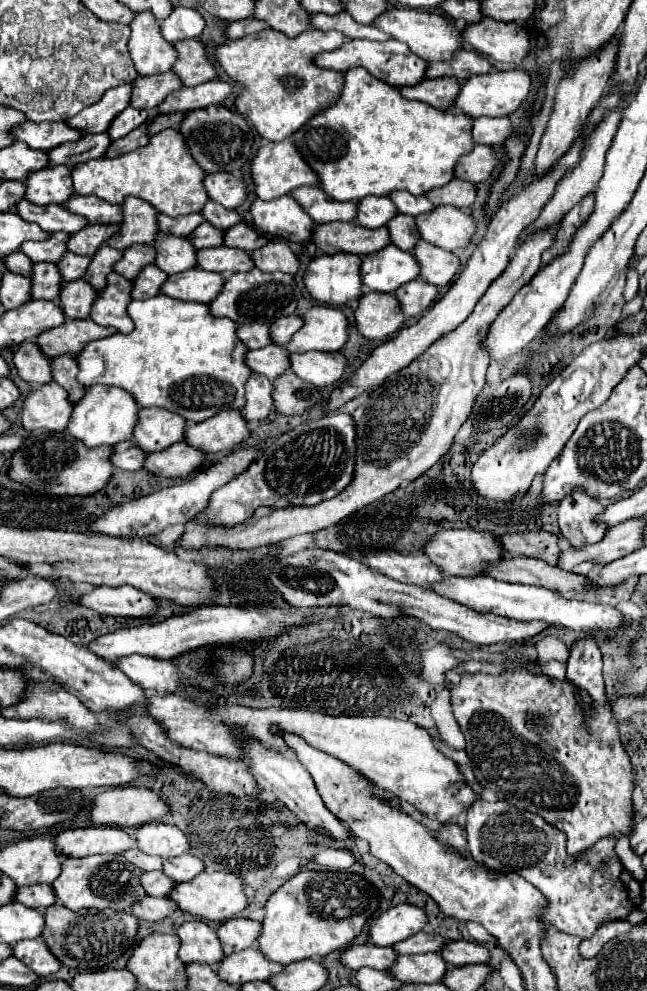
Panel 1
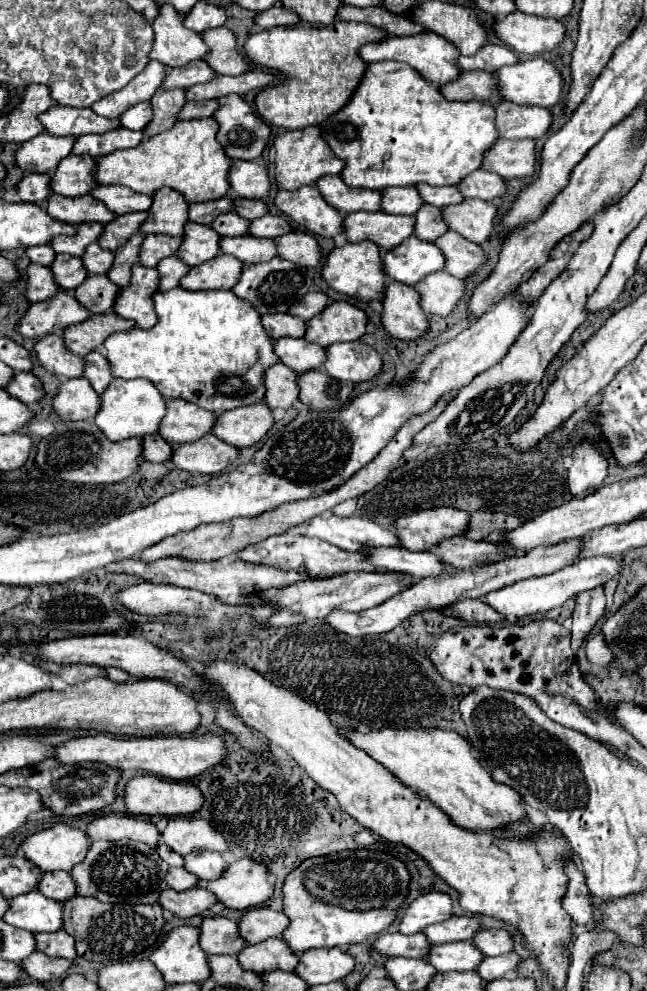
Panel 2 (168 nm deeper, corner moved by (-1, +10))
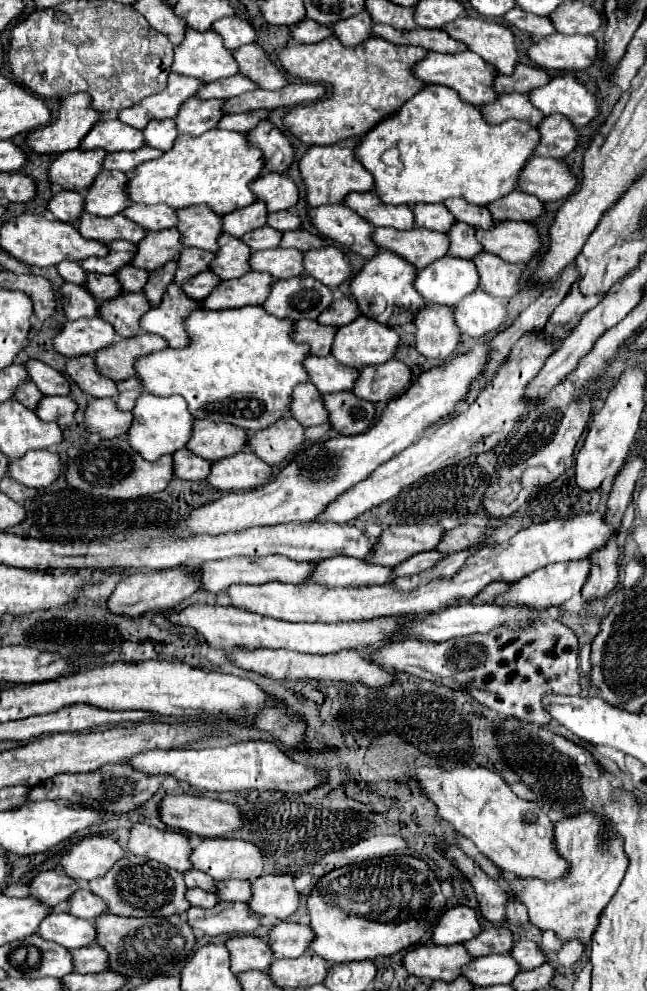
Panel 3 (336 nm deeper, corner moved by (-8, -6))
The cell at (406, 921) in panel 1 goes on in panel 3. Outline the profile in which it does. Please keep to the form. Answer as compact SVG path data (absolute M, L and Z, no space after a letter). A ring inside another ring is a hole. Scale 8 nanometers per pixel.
M454 906L442 912L436 926L432 928L432 944L450 946L478 936L482 930L478 914L468 906Z

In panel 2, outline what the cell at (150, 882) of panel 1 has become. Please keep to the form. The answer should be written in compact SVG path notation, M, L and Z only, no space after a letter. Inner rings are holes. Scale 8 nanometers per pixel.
M173 868L171 874L167 876L167 884L173 890L187 890L187 888L195 888L199 882L199 878L195 878L191 872L187 872L185 868Z

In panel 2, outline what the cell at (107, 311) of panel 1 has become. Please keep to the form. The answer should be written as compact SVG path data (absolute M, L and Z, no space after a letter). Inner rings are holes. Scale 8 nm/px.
M135 264L131 286L123 288L115 300L113 312L121 318L135 320L139 328L151 328L157 324L157 312L151 304L151 296L159 290L157 268Z

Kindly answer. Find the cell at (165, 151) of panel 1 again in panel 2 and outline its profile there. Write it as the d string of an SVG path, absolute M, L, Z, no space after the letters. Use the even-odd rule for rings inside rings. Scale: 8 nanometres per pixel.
M213 118L185 122L179 120L171 130L159 132L159 136L151 136L135 148L117 150L99 158L95 178L101 180L99 184L121 184L149 196L153 196L163 186L171 186L179 190L189 202L223 198L231 188L227 174L233 160L217 142L217 132L219 124Z

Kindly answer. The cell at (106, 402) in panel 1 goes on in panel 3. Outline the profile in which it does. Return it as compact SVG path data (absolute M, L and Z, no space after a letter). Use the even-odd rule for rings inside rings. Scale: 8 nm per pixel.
M140 394L132 408L132 424L126 430L126 440L144 460L158 460L162 454L174 454L186 446L192 428L192 416L186 408L186 402L180 396L158 398L152 394Z

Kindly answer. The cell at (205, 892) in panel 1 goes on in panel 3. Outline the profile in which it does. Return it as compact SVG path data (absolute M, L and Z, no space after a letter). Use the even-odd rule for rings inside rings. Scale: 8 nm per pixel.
M290 874L280 876L260 876L250 882L252 898L248 900L248 908L256 916L274 916L278 920L286 920L296 912L298 892L294 890Z

